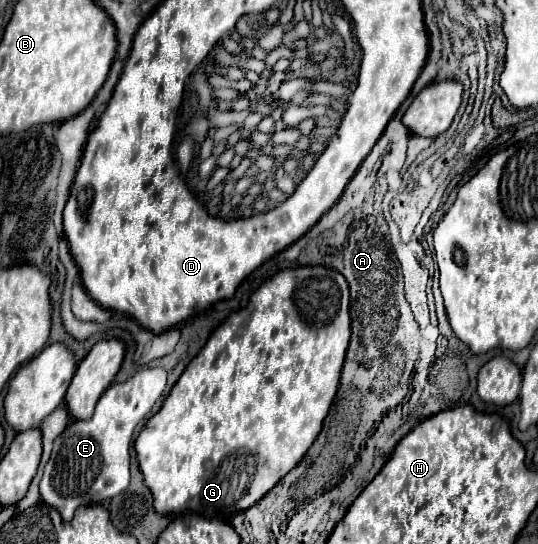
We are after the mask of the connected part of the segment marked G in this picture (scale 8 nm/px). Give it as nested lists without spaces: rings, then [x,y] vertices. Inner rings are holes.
[[[302,266],[294,270],[282,270],[266,280],[252,296],[248,306],[228,316],[224,324],[220,324],[214,334],[208,338],[206,346],[200,350],[200,354],[188,364],[188,368],[182,372],[174,388],[170,390],[168,398],[164,400],[162,408],[156,416],[152,416],[140,436],[134,442],[140,470],[144,474],[144,482],[154,494],[154,508],[162,514],[178,514],[184,510],[194,510],[204,514],[206,518],[220,518],[228,520],[232,514],[242,512],[256,504],[262,496],[266,496],[308,452],[312,442],[322,430],[322,422],[332,406],[332,400],[336,396],[338,384],[340,384],[340,370],[344,362],[344,354],[350,340],[350,298],[348,298],[348,282],[346,278],[332,268],[326,266]]]

